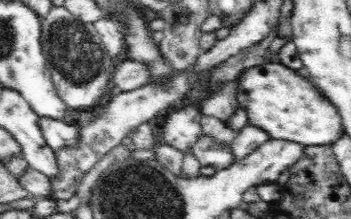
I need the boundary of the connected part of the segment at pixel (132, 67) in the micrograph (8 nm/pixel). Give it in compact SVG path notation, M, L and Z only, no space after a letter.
M127 58L115 66L112 75L112 86L115 91L127 92L147 84L152 77L151 66Z

